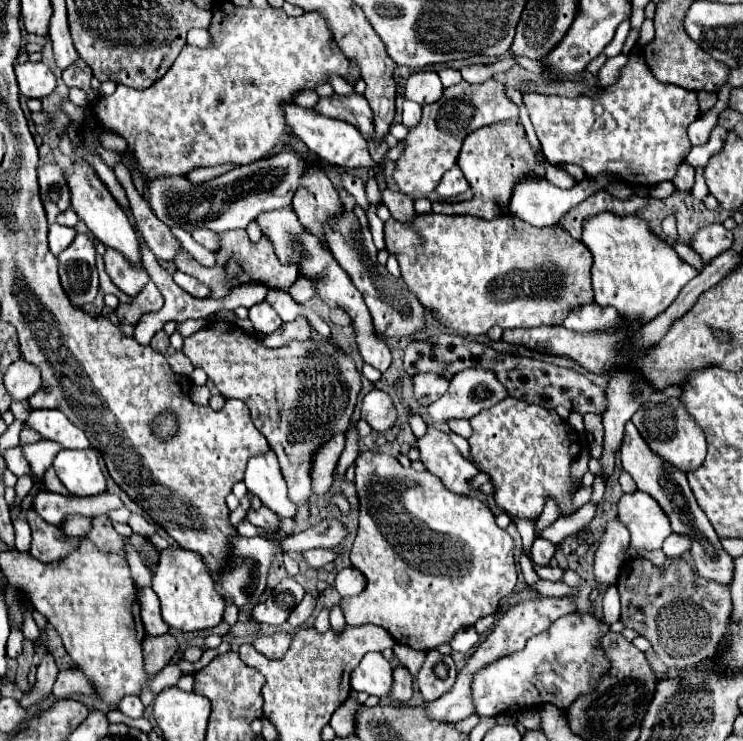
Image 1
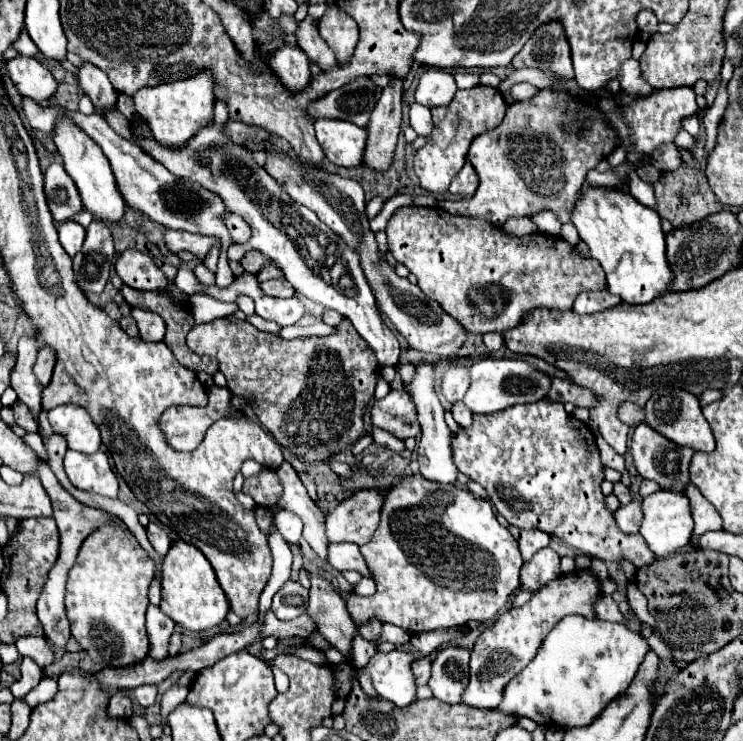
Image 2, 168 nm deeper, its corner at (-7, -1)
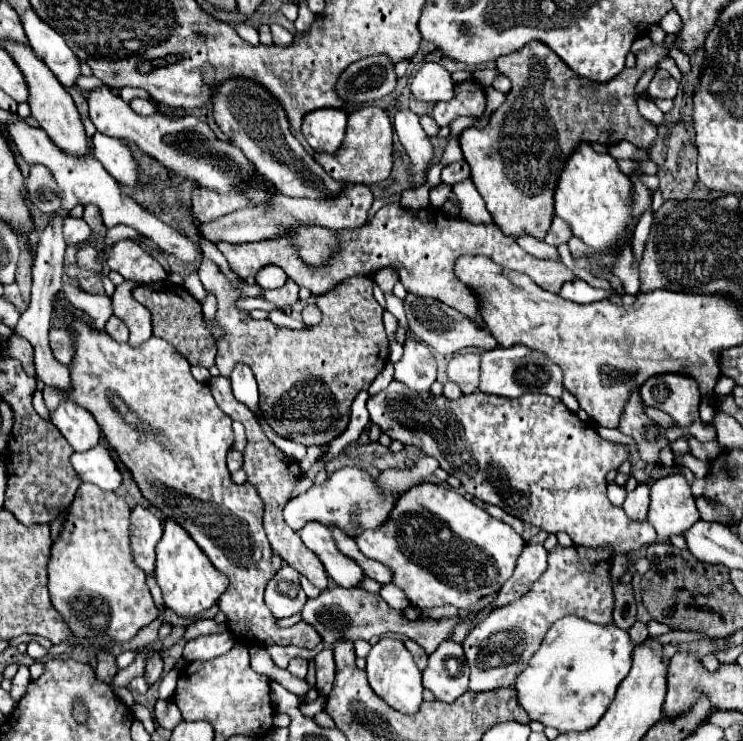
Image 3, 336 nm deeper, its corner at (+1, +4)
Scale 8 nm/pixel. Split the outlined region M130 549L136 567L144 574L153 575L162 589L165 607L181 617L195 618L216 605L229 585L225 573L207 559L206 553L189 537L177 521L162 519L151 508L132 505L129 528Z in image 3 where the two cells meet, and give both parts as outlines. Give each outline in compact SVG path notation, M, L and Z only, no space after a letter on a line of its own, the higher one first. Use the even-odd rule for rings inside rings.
M132 505L130 514L130 549L136 567L144 574L155 576L155 547L162 538L164 519L151 508Z
M164 519L162 538L155 547L155 553L155 578L162 589L165 607L169 607L181 617L195 618L209 610L217 604L220 595L229 585L225 573L212 565L206 553L189 537L188 531L173 519Z

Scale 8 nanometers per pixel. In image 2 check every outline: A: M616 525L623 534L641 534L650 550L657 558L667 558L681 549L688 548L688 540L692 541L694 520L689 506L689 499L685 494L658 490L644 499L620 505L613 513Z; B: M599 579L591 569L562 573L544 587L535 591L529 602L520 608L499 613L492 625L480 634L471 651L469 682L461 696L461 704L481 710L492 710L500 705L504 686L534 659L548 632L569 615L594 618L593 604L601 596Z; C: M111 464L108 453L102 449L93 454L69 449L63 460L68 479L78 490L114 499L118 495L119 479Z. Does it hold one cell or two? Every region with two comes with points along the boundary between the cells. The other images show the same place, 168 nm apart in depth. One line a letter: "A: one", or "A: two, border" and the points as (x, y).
A: two, border (641, 499), (640, 509), (642, 517), (638, 528), (639, 532)
B: one
C: one

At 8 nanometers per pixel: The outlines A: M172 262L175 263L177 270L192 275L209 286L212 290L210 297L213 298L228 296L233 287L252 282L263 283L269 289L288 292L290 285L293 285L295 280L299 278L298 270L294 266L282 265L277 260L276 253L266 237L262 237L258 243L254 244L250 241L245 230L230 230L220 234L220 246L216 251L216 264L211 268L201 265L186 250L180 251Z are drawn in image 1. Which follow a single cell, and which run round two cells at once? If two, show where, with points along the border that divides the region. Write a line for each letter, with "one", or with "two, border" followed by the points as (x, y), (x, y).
A: one

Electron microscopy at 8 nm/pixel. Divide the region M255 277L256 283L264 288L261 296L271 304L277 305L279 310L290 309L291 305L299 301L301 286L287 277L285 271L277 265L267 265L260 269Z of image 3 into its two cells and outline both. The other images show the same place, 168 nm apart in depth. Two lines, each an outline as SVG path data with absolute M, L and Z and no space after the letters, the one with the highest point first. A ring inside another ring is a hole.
M267 265L267 267L260 269L260 272L255 277L256 283L263 287L264 290L278 289L280 286L284 286L286 280L289 279L285 271L277 265Z
M289 278L284 283L284 286L280 286L278 289L264 290L261 296L271 304L277 305L279 310L286 310L299 301L300 290L301 286L296 281L293 281L292 278Z

